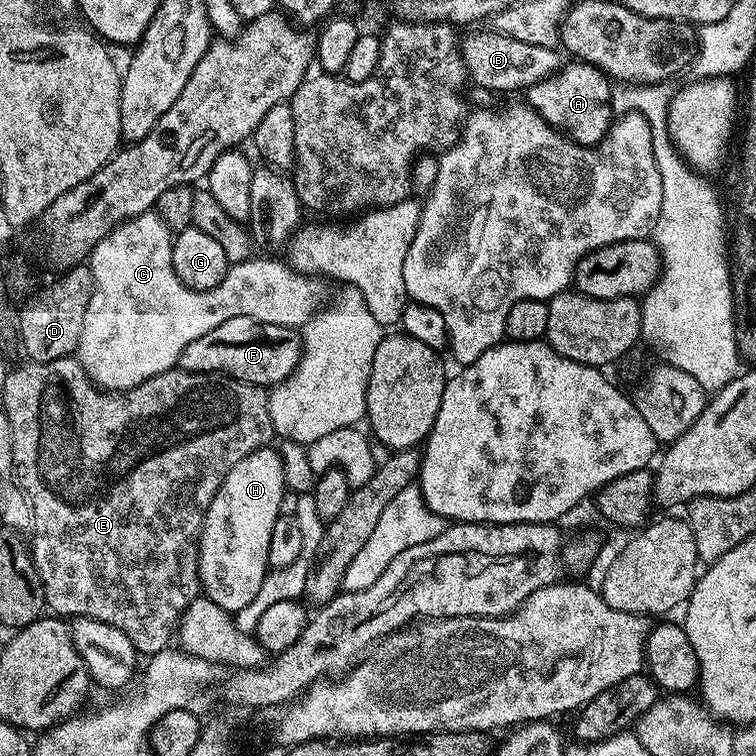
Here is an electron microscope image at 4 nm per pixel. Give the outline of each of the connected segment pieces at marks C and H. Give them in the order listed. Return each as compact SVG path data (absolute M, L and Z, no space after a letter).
M153 210L122 222L110 234L106 234L98 246L94 246L90 257L94 291L90 306L86 306L86 318L82 322L78 359L86 374L101 390L125 392L128 388L177 367L182 350L186 350L194 338L202 338L202 334L214 330L214 326L222 326L222 322L230 318L245 316L263 324L299 329L325 303L325 281L297 272L283 259L249 258L241 264L231 265L226 278L217 288L208 288L205 292L188 288L174 270L173 239L173 229L161 218L159 211Z
M272 446L252 452L238 466L226 474L218 494L210 502L204 515L204 529L200 532L200 582L205 597L213 600L224 611L235 614L254 602L254 594L262 590L264 576L270 570L268 547L277 520L281 519L280 507L284 504L284 460Z

